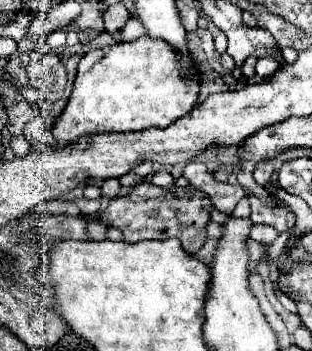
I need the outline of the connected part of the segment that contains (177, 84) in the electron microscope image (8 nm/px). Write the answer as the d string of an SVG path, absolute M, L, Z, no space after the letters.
M148 35L130 41L130 43L118 43L112 47L92 49L88 51L80 63L78 63L78 75L74 81L72 95L68 99L66 109L58 117L54 125L54 137L68 145L74 143L82 135L94 135L94 133L128 133L128 131L140 131L148 127L168 127L176 119L188 115L198 99L200 93L200 75L202 67L192 59L192 71L194 77L182 77L182 63L178 59L178 51L170 47L162 39L150 39Z

